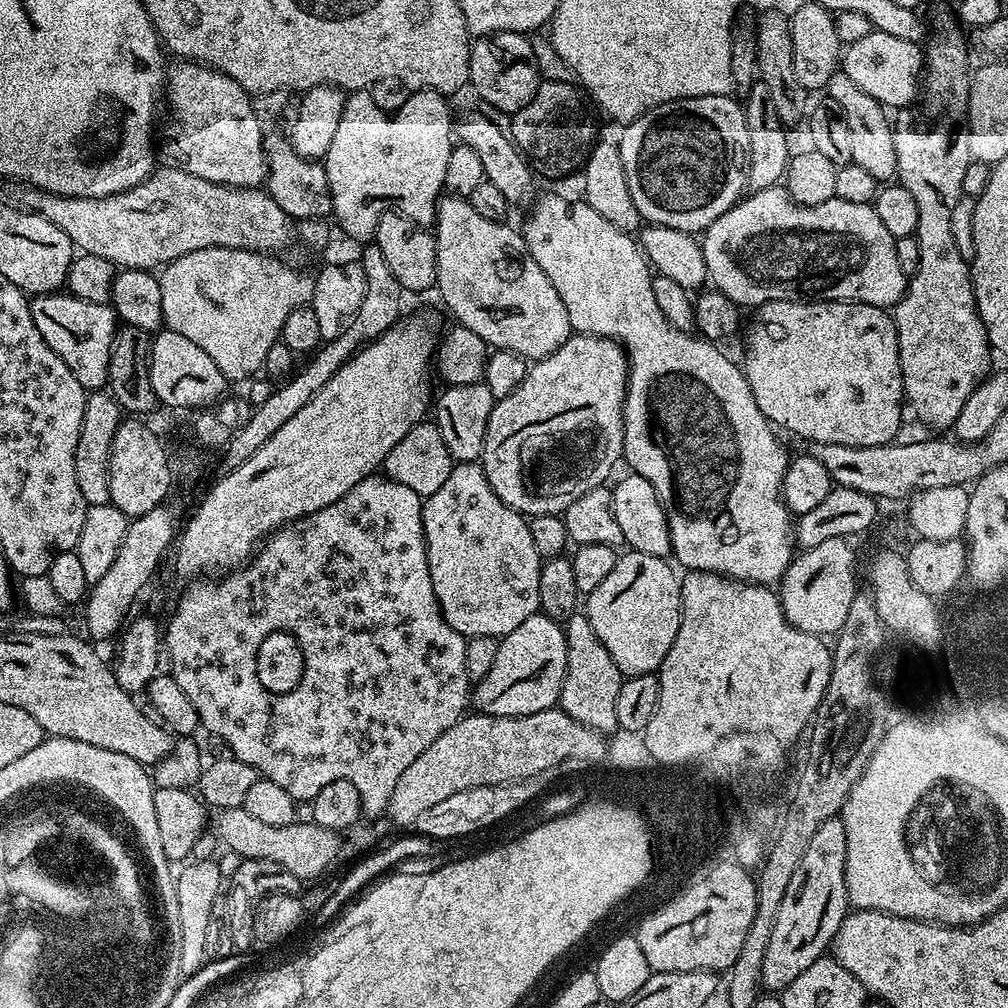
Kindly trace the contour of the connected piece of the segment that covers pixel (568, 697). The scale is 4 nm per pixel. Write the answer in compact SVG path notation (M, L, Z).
M573 614L563 625L566 638L566 674L558 707L570 718L592 728L601 734L612 734L617 731L614 702L618 702L618 690L622 683L622 674L610 658L610 650L602 646L594 626L590 626L587 615Z

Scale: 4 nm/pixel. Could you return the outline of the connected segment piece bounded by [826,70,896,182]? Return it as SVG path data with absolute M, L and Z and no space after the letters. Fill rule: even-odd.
M837 70L830 78L826 95L834 98L838 106L842 106L842 114L846 118L846 126L850 130L850 154L852 163L862 166L868 173L874 174L878 182L888 182L896 176L896 155L894 154L893 125L889 113L883 104L879 104L870 94L858 90L850 78L846 78L843 70Z

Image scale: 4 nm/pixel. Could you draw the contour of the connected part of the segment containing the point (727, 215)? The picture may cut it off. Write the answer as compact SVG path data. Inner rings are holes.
M780 186L753 191L751 194L745 195L730 211L723 212L713 224L704 229L700 249L706 262L709 281L714 285L715 291L732 300L737 306L744 306L744 304L759 306L771 300L846 300L853 304L873 304L888 310L904 296L906 287L904 271L902 266L898 266L896 237L890 234L890 230L886 230L886 226L882 226L882 221L879 220L872 204L859 204L833 198L818 206L808 208L804 204L797 204Z

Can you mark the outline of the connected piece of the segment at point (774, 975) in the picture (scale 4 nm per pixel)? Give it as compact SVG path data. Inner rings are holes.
M837 823L826 824L817 832L804 865L800 872L796 872L787 899L778 906L776 921L770 930L770 942L766 945L766 958L762 958L760 982L765 989L788 988L806 966L814 966L814 962L829 951L836 931L850 911L848 887L843 882L843 857L843 829Z

